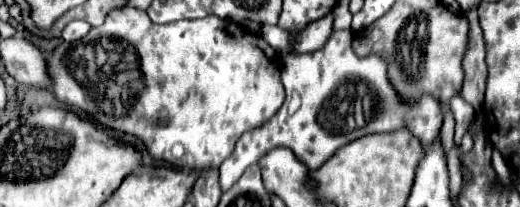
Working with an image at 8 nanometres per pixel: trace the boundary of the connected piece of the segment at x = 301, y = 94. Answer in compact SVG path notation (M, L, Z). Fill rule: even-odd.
M333 30L329 40L325 42L325 46L321 46L315 52L307 52L307 54L287 54L281 58L281 82L285 88L285 102L279 108L279 112L269 118L261 128L245 132L239 142L235 144L235 150L229 158L223 160L223 164L219 166L221 172L221 190L231 188L235 184L235 180L239 180L239 176L243 174L243 170L251 164L257 164L257 160L269 152L271 148L291 148L295 152L295 156L299 156L299 160L309 168L315 170L321 164L325 164L341 146L367 136L367 134L375 134L375 132L393 132L399 128L407 128L423 146L427 146L431 140L435 140L435 136L441 130L443 124L443 116L441 116L441 108L439 108L439 100L433 96L421 96L415 102L405 102L393 88L389 76L387 76L387 64L383 60L379 60L379 56L365 56L359 58L353 48L353 32L351 30Z

